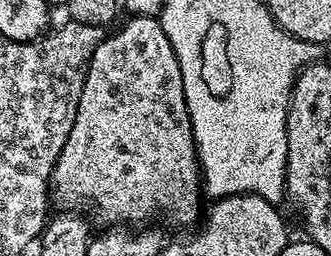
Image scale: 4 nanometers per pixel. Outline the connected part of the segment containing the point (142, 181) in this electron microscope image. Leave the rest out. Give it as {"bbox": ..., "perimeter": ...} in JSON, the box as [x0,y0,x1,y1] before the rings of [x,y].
{"bbox":[51,16,203,226],"perimeter":[[[129,16],[126,19],[126,24],[122,26],[118,32],[110,31],[99,42],[99,46],[95,50],[95,54],[91,54],[91,62],[89,68],[85,71],[85,81],[83,82],[83,94],[79,94],[79,110],[75,110],[75,126],[71,126],[71,134],[67,134],[67,142],[63,142],[63,150],[59,154],[59,158],[55,162],[53,167],[53,178],[51,181],[51,200],[54,205],[58,204],[58,209],[68,210],[74,214],[90,214],[89,212],[97,212],[97,216],[102,220],[105,226],[133,226],[136,220],[145,220],[152,214],[153,208],[158,208],[167,219],[173,224],[189,224],[185,226],[193,226],[202,219],[203,216],[203,204],[201,208],[201,200],[203,201],[203,181],[201,178],[201,166],[197,159],[197,147],[195,146],[195,138],[193,137],[193,131],[191,130],[191,118],[189,117],[189,111],[187,110],[187,102],[185,101],[185,95],[183,94],[183,74],[179,70],[179,58],[175,58],[175,50],[171,50],[171,42],[167,42],[167,34],[163,34],[163,26],[160,19],[155,16]]]}

